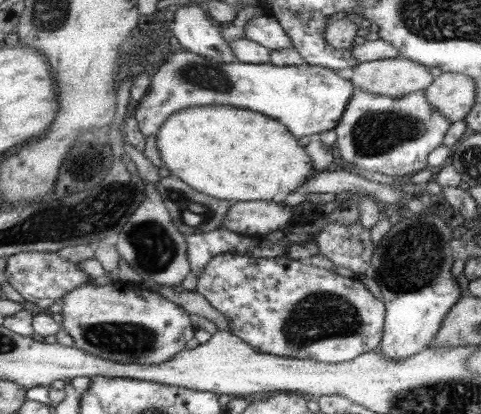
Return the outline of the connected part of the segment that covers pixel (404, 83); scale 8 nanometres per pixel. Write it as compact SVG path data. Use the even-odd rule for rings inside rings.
M401 57L365 61L353 69L350 81L356 89L387 97L424 91L436 79L427 66Z

